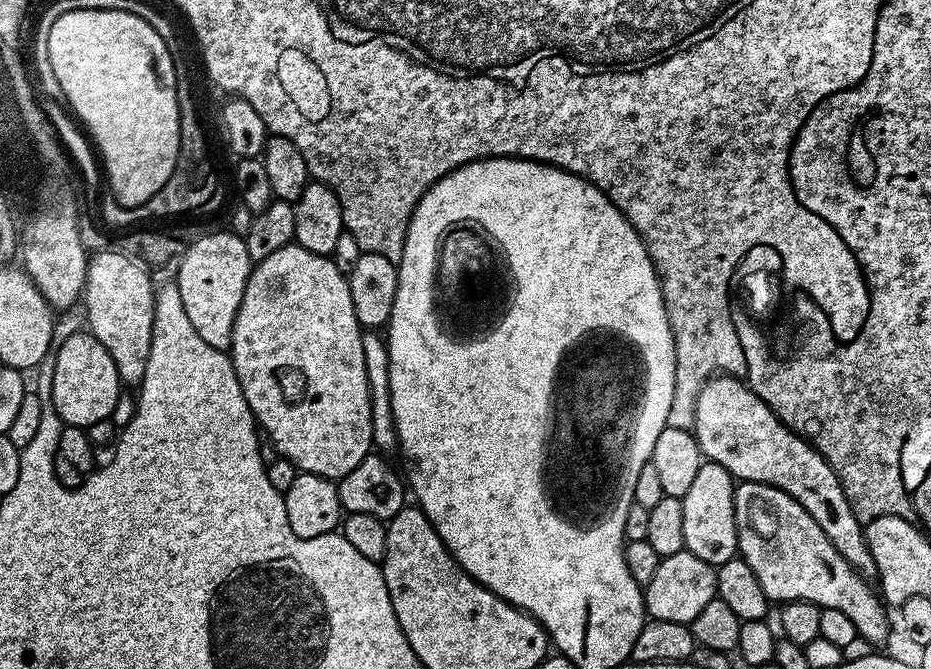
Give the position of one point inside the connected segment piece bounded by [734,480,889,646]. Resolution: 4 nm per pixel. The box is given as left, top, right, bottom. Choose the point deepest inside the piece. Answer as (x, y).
(794, 559)

